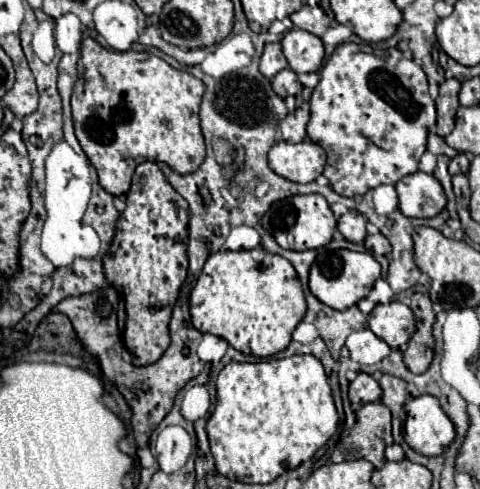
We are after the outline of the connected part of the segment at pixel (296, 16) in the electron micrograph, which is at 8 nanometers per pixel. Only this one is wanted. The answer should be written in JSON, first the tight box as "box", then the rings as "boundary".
{"box":[290,4,330,36],"boundary":[[[304,4],[298,12],[290,14],[290,20],[294,22],[296,28],[306,30],[306,32],[312,32],[316,36],[322,36],[328,30],[328,26],[330,26],[330,20],[322,12],[322,8],[308,6],[308,4]]]}

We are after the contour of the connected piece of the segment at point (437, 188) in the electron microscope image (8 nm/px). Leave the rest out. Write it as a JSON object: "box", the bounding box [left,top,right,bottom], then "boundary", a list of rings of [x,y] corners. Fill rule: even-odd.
{"box":[396,172,446,218],"boundary":[[[426,172],[404,176],[396,184],[396,192],[400,198],[400,212],[410,218],[432,218],[446,206],[442,184]]]}

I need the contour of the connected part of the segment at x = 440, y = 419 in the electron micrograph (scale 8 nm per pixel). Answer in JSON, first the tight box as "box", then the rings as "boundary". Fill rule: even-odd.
{"box":[404,394,456,456],"boundary":[[[422,394],[418,398],[408,398],[404,408],[406,408],[406,414],[408,414],[406,420],[404,420],[404,440],[408,442],[408,446],[414,448],[416,452],[424,454],[424,456],[442,454],[450,446],[450,442],[454,440],[456,432],[454,432],[452,420],[448,420],[446,412],[440,408],[440,402],[434,396]]]}

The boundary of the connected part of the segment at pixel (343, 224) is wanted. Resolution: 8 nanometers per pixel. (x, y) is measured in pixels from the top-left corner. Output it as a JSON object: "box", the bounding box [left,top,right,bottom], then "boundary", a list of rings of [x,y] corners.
{"box":[338,210,366,244],"boundary":[[[354,210],[346,212],[344,216],[338,218],[338,230],[342,232],[342,236],[354,244],[364,242],[366,238],[366,218]]]}

